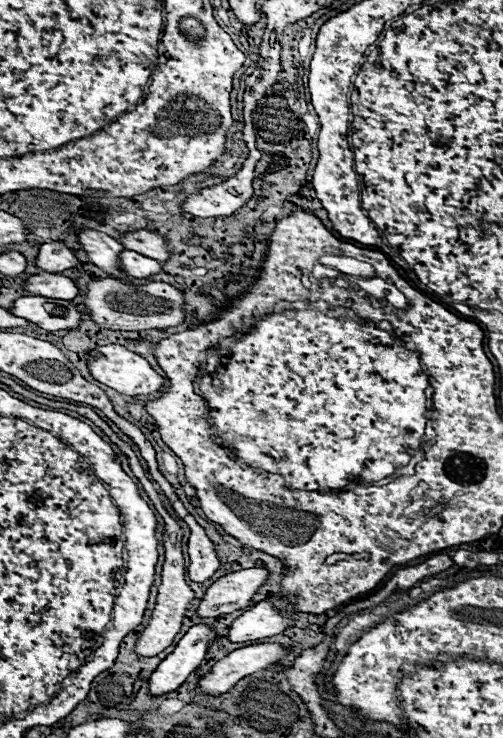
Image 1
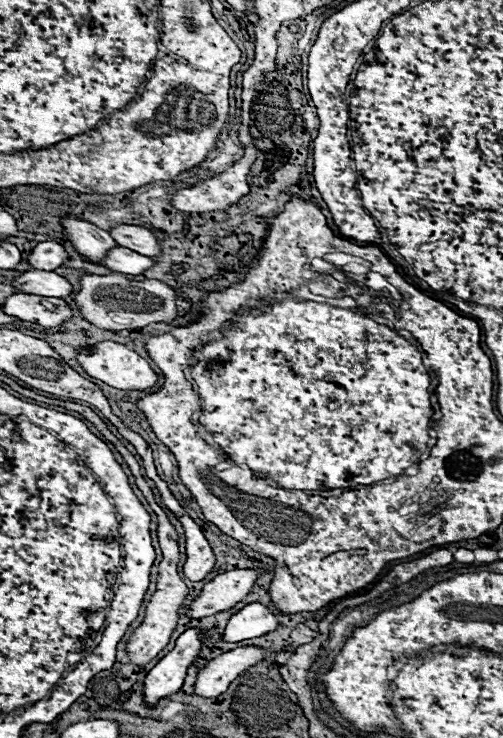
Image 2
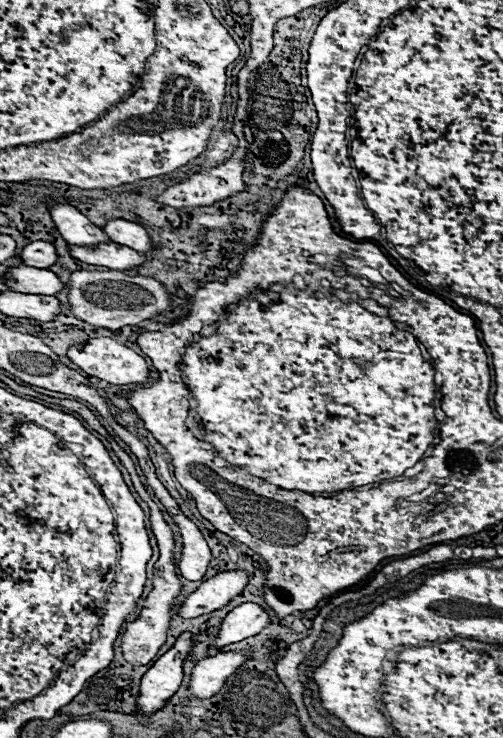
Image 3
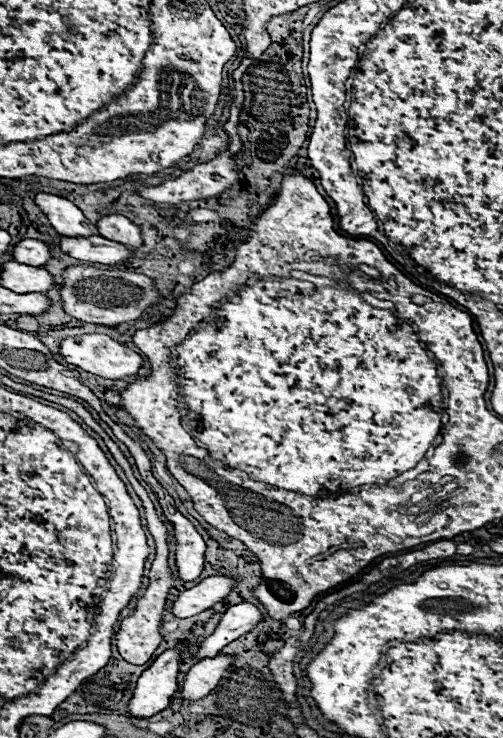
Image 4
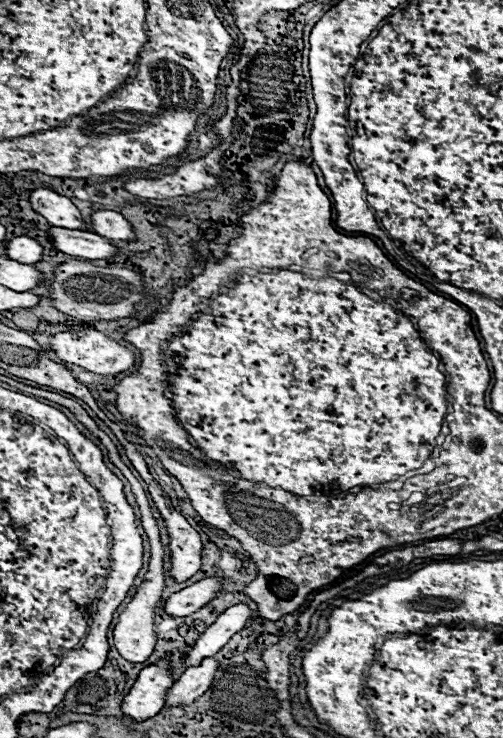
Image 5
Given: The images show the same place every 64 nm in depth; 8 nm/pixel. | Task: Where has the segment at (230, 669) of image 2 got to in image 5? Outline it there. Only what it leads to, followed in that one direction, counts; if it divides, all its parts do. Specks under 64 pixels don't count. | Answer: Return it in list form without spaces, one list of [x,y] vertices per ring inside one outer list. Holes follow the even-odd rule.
[[[206,658],[200,666],[186,668],[180,674],[180,678],[174,680],[174,684],[168,688],[164,710],[174,708],[174,706],[184,706],[200,698],[210,688],[216,668],[218,668],[218,662],[212,658]]]

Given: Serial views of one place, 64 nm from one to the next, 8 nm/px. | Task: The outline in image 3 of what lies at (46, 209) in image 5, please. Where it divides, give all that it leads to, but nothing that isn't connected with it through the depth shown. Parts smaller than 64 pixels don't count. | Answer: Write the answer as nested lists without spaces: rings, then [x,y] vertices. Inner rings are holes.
[[[48,200],[46,206],[50,210],[50,216],[58,232],[66,242],[76,246],[90,246],[90,248],[94,248],[98,242],[108,242],[108,236],[74,206],[60,204],[56,200]]]

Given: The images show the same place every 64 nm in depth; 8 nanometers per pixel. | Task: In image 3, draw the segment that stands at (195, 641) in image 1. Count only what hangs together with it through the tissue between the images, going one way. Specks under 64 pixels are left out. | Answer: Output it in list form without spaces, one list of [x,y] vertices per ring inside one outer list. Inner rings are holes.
[[[184,632],[176,644],[164,652],[154,666],[140,680],[140,694],[136,700],[136,712],[154,714],[166,706],[166,702],[176,694],[182,682],[182,662],[192,648],[190,632]]]

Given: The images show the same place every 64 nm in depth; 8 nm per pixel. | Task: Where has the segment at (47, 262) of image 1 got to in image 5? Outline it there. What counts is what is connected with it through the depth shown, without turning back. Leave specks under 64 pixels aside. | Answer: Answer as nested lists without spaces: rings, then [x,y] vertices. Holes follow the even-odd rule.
[[[16,236],[8,240],[4,250],[8,258],[18,260],[22,264],[36,264],[38,260],[42,260],[42,246],[28,236]]]

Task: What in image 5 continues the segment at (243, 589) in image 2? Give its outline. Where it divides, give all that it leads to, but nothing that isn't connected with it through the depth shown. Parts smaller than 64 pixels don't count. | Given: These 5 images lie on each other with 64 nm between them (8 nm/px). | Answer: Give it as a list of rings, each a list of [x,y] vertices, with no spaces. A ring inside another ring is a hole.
[[[204,578],[198,580],[196,584],[174,592],[166,602],[164,602],[164,612],[170,616],[188,616],[196,612],[198,608],[206,606],[212,598],[216,598],[216,592],[220,590],[222,580],[218,578]]]

